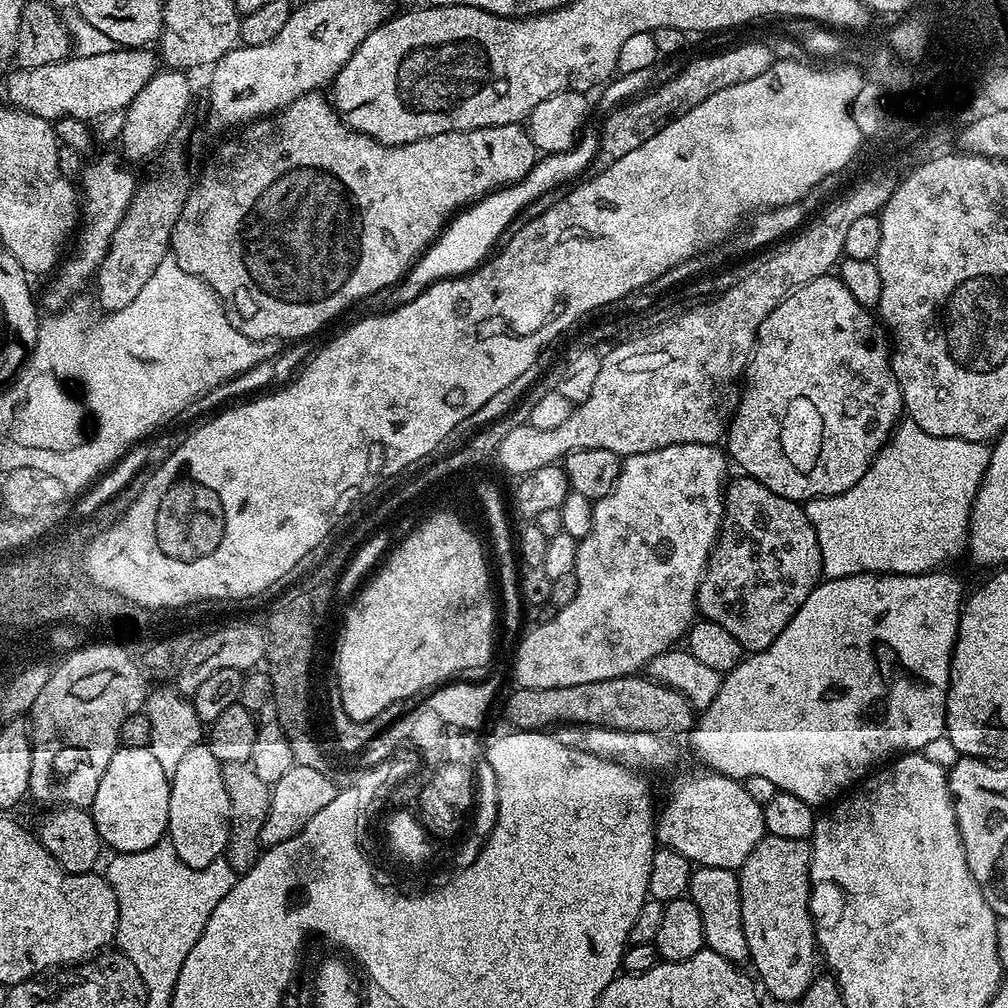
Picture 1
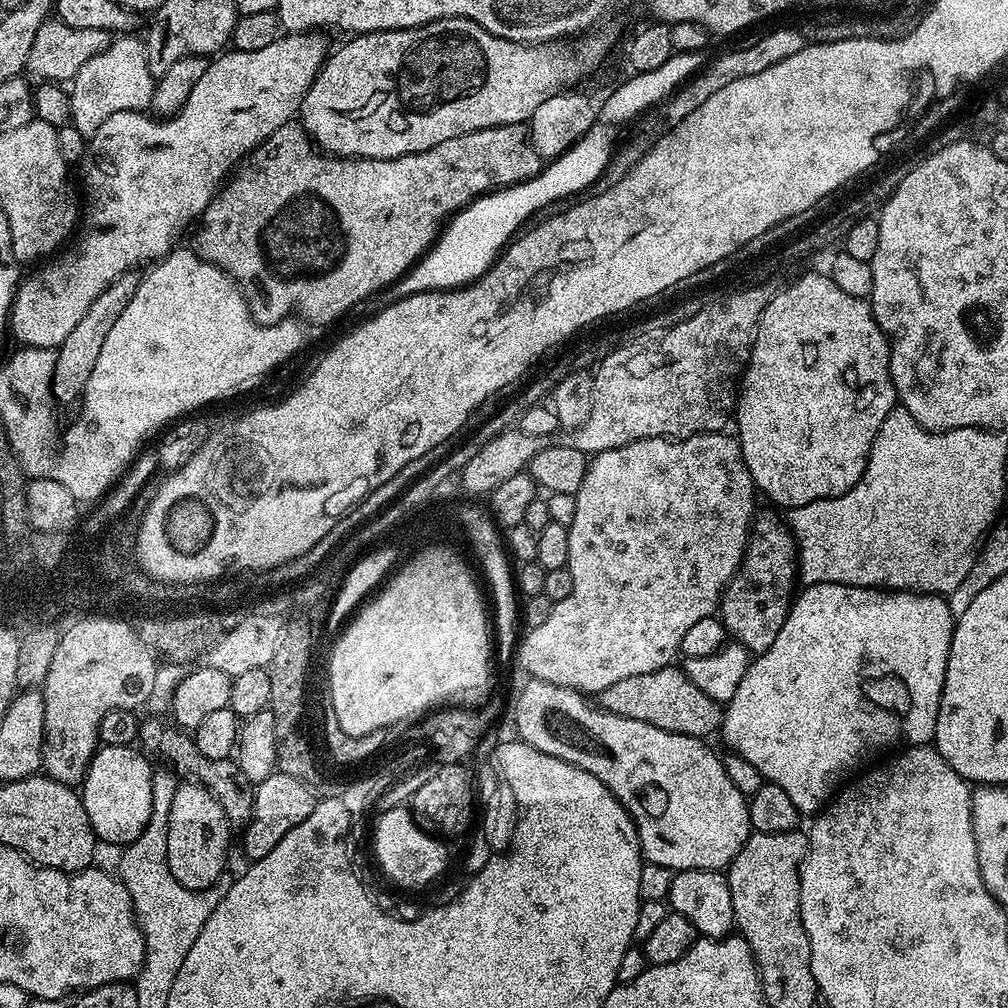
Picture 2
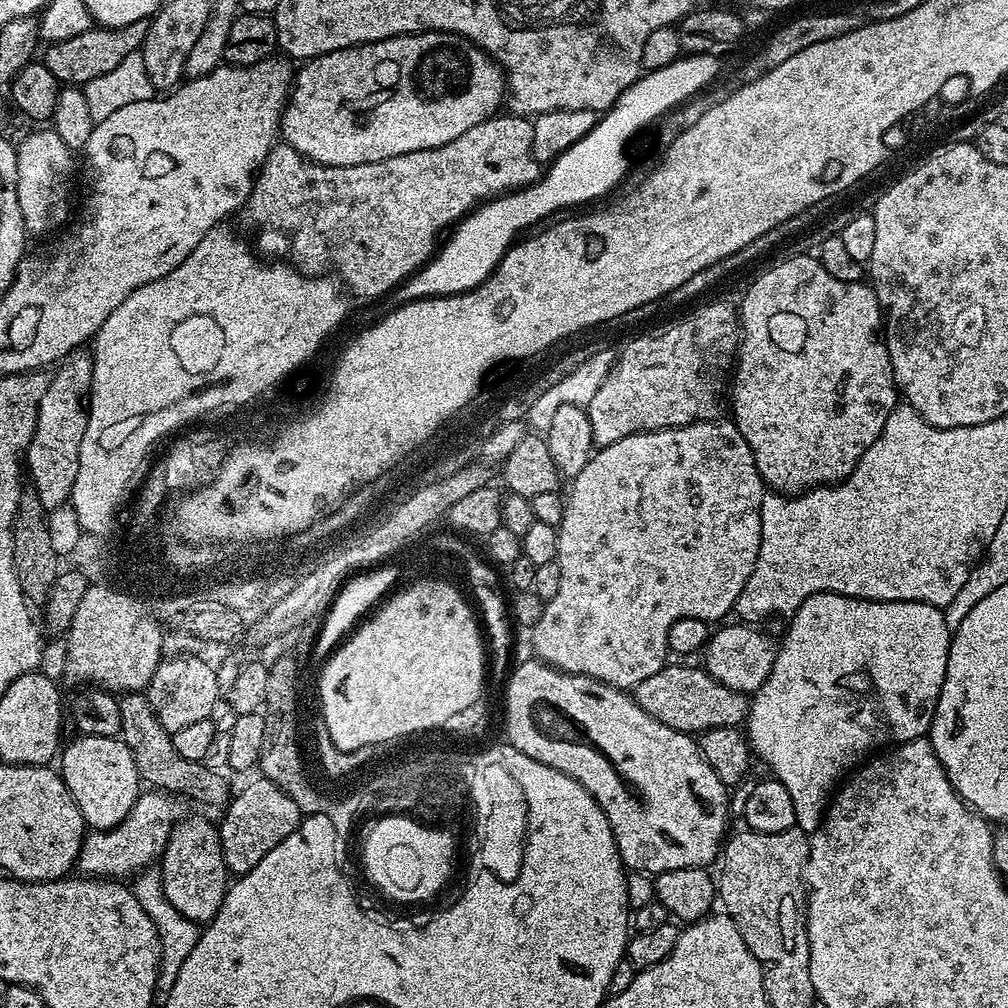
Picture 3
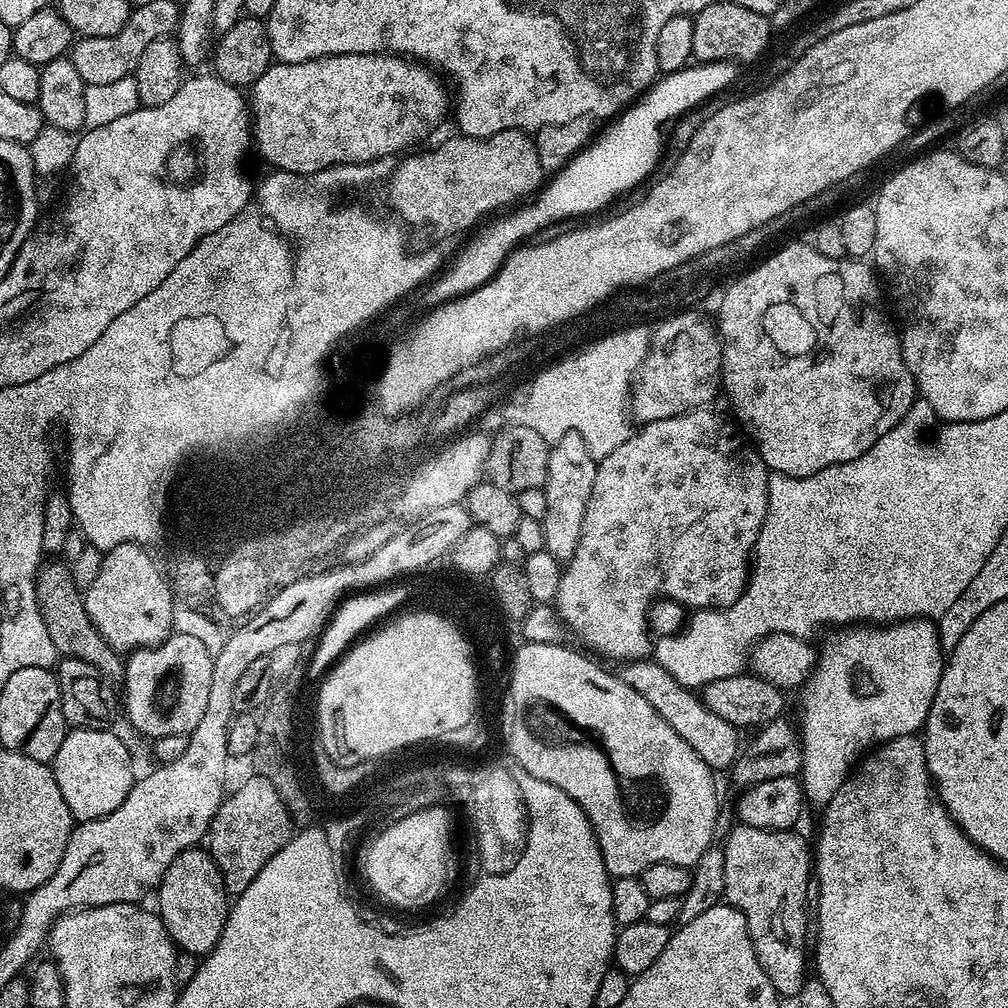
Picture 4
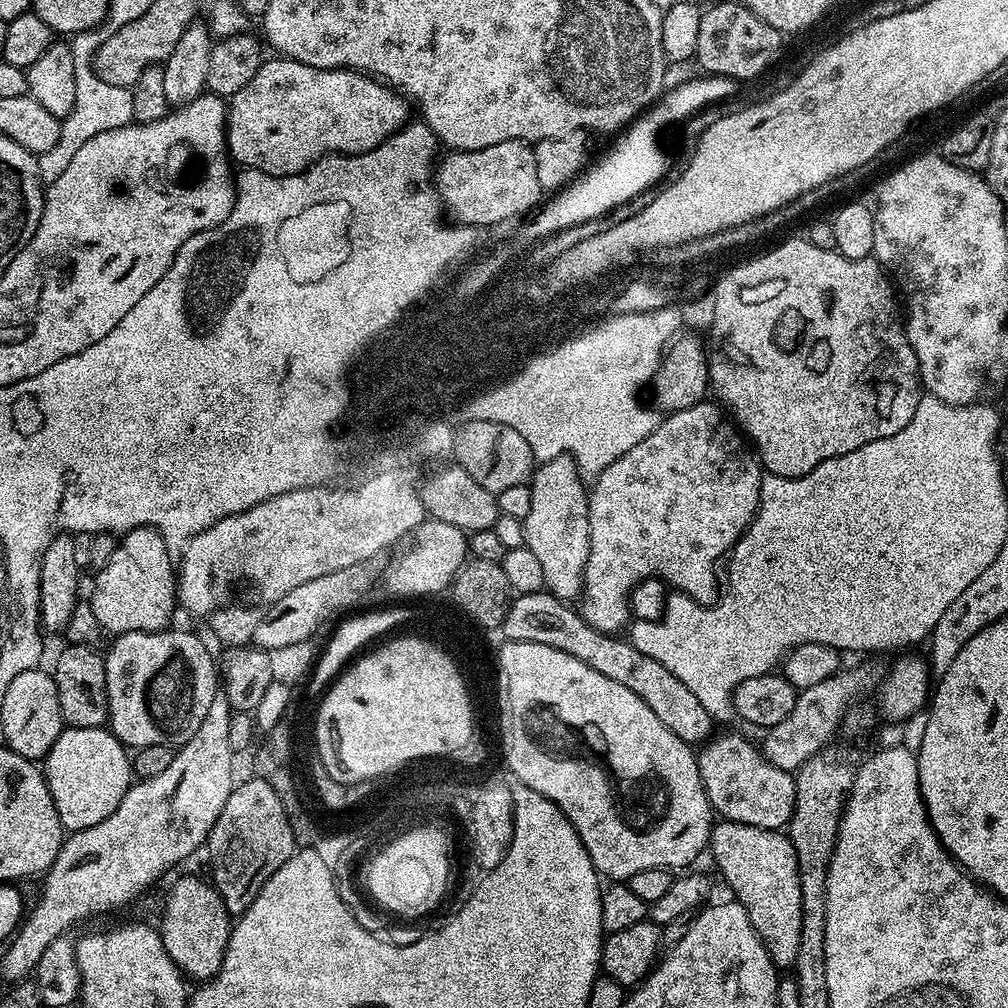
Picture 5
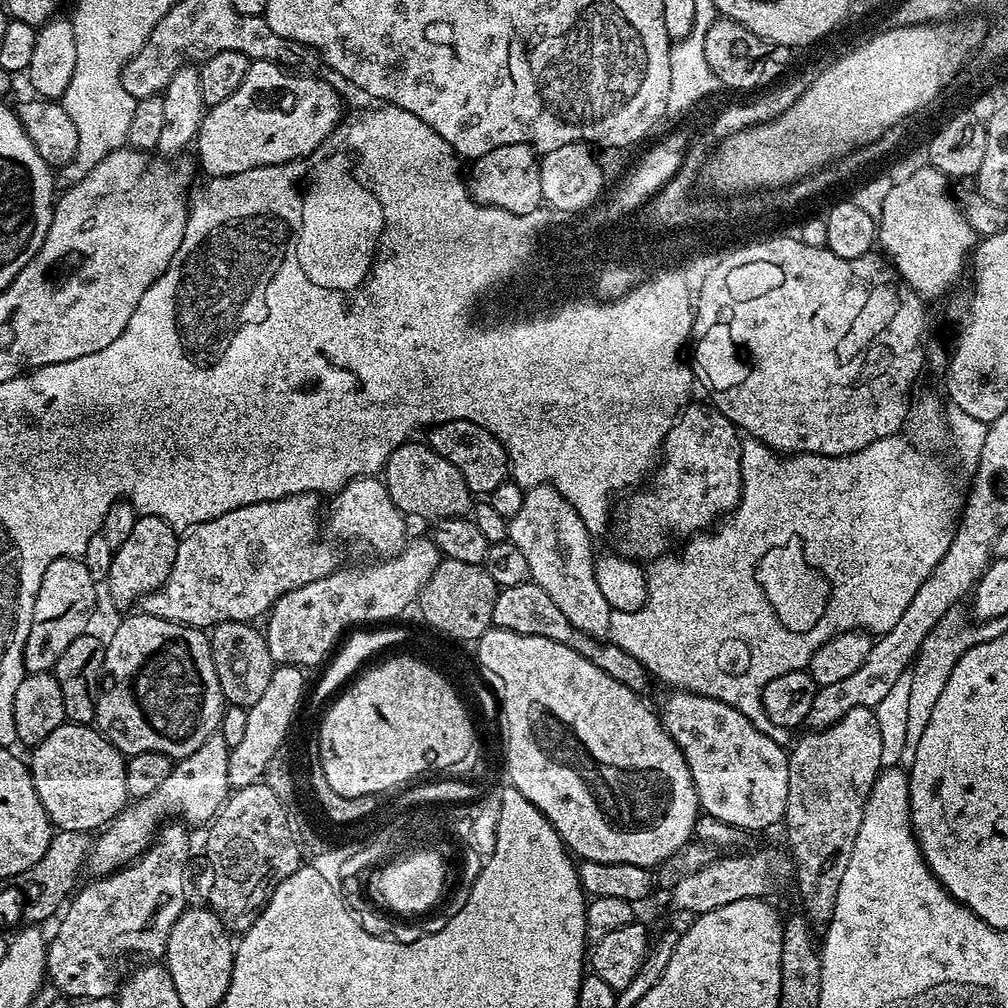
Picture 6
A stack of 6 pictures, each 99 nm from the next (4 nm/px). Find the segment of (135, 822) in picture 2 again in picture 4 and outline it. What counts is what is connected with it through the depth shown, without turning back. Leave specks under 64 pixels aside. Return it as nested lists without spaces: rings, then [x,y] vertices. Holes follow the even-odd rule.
[[[72,728],[58,746],[58,754],[51,762],[51,770],[77,821],[97,820],[122,806],[134,783],[132,756],[128,748],[115,736],[115,731],[99,728]]]

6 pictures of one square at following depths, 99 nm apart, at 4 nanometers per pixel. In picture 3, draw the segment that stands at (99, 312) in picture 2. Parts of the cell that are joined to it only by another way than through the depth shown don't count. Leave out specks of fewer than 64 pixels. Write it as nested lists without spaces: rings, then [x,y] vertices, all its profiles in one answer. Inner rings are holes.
[[[71,352],[55,365],[54,371],[52,381],[43,385],[26,449],[26,472],[32,475],[30,486],[46,510],[61,508],[72,499],[74,478],[78,478],[80,443],[88,425],[86,401],[92,391],[92,352]]]

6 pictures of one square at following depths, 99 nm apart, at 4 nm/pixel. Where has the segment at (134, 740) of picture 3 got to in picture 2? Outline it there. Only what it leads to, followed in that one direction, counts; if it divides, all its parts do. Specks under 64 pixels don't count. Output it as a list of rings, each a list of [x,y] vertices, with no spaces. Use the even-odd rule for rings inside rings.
[[[148,716],[142,720],[139,725],[137,741],[141,749],[148,754],[151,752],[160,752],[161,756],[168,760],[167,765],[179,776],[190,774],[194,770],[193,776],[197,783],[203,785],[219,802],[223,812],[229,818],[231,823],[244,824],[252,814],[254,790],[245,779],[240,768],[233,759],[208,759],[195,746],[195,739],[187,732],[173,725],[166,725],[161,717]]]

